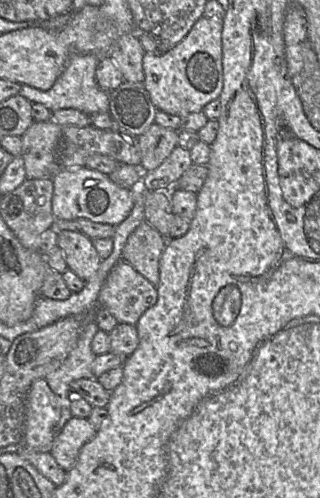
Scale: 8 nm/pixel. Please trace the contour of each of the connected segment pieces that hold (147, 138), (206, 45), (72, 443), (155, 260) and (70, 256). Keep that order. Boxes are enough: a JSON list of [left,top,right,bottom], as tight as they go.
[[138,123,178,171],[142,16,223,117],[50,416,97,471],[122,222,167,284],[57,231,102,281]]

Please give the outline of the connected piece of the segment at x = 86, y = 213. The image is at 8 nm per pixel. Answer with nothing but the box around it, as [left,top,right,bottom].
[52,166,134,226]

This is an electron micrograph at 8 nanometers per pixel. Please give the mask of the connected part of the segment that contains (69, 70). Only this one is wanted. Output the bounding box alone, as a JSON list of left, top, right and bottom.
[19,54,109,116]

